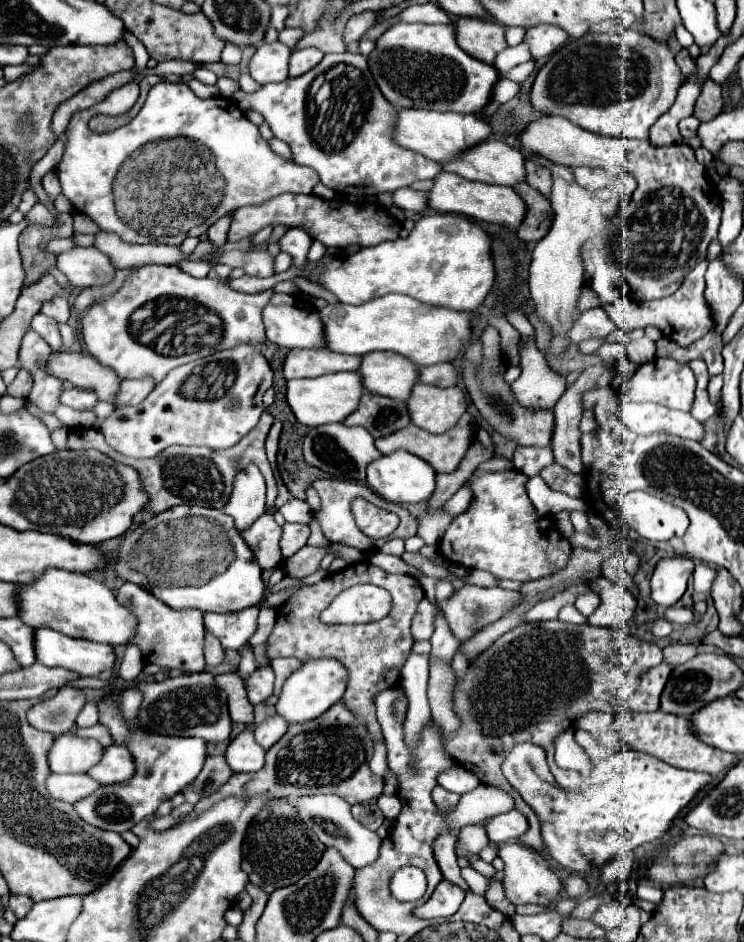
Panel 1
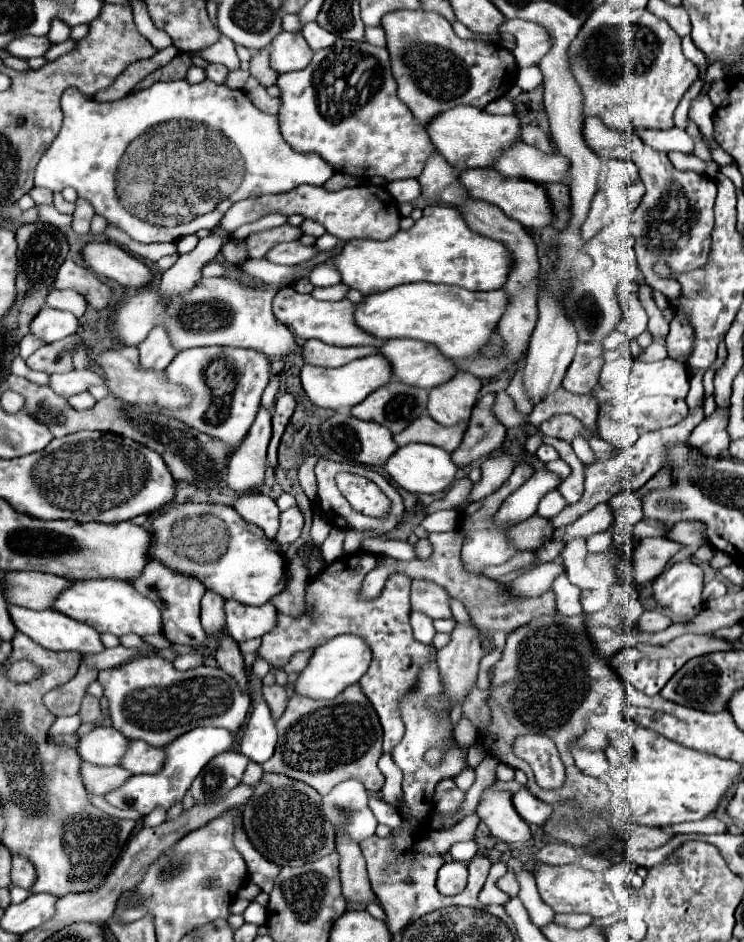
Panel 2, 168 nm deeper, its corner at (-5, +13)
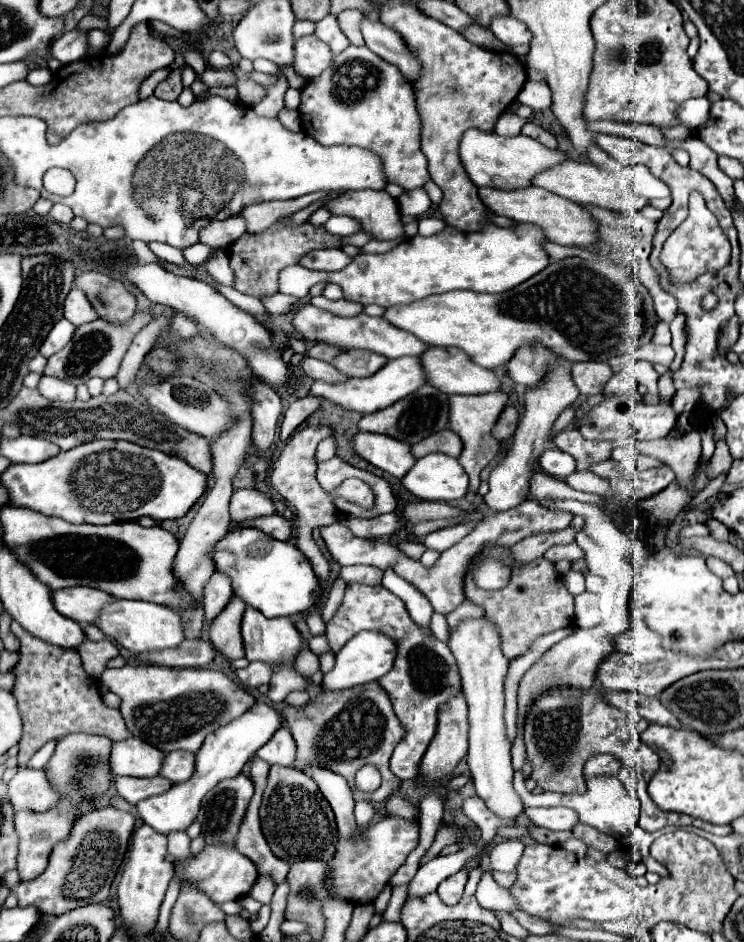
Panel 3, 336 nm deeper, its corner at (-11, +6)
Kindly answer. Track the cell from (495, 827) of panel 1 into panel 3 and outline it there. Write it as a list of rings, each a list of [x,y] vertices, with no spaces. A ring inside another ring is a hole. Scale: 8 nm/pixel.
[[[526,808],[528,818],[548,830],[572,830],[580,820],[572,808]]]

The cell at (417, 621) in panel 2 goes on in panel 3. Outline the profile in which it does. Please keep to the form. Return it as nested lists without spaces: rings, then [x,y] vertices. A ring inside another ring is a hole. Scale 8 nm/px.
[[[386,570],[383,573],[382,586],[388,588],[390,592],[394,592],[400,600],[404,600],[412,620],[420,626],[428,626],[428,620],[432,618],[432,604],[428,602],[428,598],[410,582],[406,582],[404,578],[396,576],[392,570]]]

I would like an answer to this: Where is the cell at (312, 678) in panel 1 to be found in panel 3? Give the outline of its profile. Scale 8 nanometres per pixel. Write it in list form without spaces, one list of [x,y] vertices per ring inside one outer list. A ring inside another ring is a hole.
[[[372,630],[358,632],[336,654],[336,666],[328,674],[324,674],[322,686],[326,690],[344,690],[344,688],[352,688],[358,684],[374,682],[392,668],[394,658],[396,658],[396,642],[390,636],[386,636],[382,632],[372,632]]]

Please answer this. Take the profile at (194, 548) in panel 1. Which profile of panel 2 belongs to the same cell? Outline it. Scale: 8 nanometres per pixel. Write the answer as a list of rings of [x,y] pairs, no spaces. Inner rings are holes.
[[[190,501],[174,503],[166,513],[160,513],[152,521],[150,535],[152,535],[148,549],[150,559],[162,561],[166,567],[186,577],[196,577],[198,581],[204,583],[208,591],[214,591],[224,599],[234,599],[244,605],[264,605],[266,601],[270,601],[270,597],[274,597],[284,589],[286,573],[280,547],[274,541],[268,541],[262,529],[246,523],[232,505],[190,503]]]

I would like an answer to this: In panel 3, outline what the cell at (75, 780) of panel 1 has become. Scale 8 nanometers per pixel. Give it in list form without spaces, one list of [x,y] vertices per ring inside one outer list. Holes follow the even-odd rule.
[[[164,776],[156,778],[114,778],[116,792],[130,804],[138,804],[140,800],[146,800],[150,796],[158,796],[172,788],[172,782]]]

